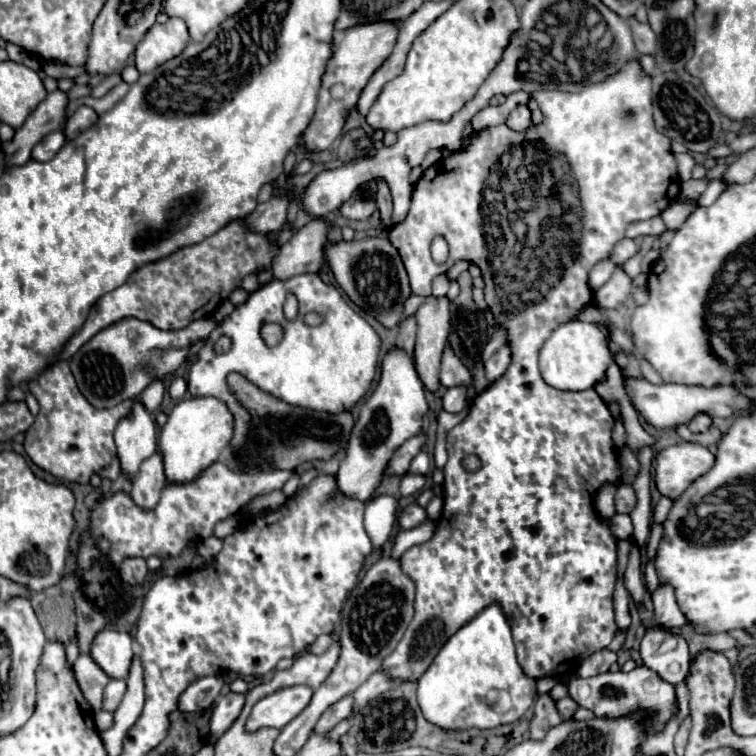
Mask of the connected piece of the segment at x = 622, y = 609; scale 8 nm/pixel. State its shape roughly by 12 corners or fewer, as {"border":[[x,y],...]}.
{"border":[[622,578],[614,590],[614,614],[618,630],[630,626],[628,590]]}

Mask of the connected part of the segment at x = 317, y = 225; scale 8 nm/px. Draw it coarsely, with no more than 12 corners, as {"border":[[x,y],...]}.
{"border":[[312,220],[282,244],[274,280],[322,268],[328,224]]}

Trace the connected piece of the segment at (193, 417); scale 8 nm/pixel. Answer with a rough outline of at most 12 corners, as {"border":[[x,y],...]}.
{"border":[[188,396],[158,448],[168,482],[188,482],[234,434],[228,406]]}

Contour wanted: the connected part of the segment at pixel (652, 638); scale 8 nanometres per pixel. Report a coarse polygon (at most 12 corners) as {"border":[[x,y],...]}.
{"border":[[646,628],[640,656],[646,668],[680,684],[690,668],[680,634]]}

